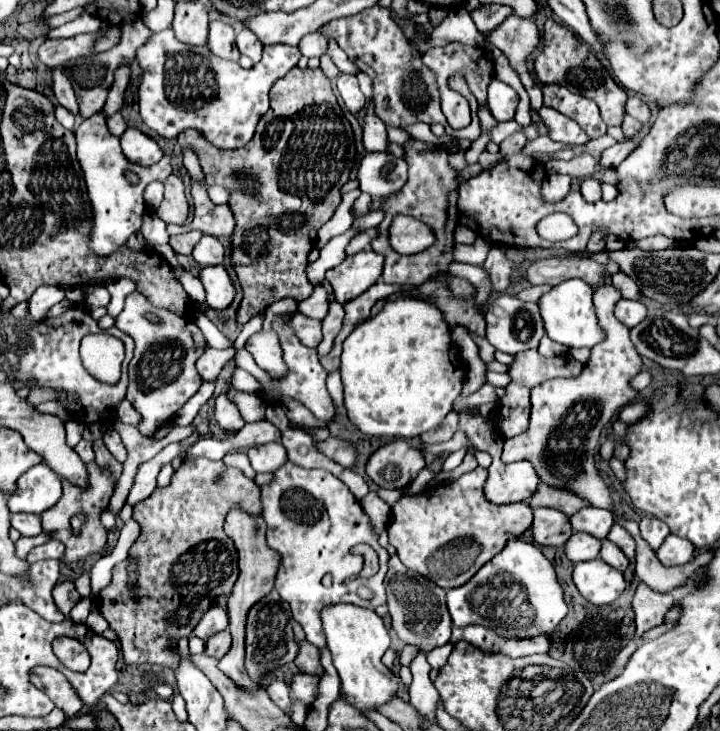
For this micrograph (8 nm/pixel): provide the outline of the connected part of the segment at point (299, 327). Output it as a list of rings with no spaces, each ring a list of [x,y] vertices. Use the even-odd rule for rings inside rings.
[[[295,313],[293,319],[291,319],[291,327],[293,331],[299,335],[301,343],[305,347],[317,347],[319,341],[323,339],[323,333],[321,333],[321,321],[317,319],[311,319],[303,313]]]

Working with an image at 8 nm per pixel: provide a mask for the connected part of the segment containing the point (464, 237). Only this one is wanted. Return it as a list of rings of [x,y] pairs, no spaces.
[[[457,225],[457,229],[455,229],[455,241],[457,241],[457,243],[473,245],[475,239],[477,239],[477,235],[475,235],[473,229],[469,229],[467,225]]]

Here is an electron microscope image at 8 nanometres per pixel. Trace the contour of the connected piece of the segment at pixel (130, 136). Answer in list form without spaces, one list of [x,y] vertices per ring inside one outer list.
[[[127,129],[121,135],[121,149],[131,163],[139,163],[143,167],[151,167],[163,157],[159,145],[139,129]]]

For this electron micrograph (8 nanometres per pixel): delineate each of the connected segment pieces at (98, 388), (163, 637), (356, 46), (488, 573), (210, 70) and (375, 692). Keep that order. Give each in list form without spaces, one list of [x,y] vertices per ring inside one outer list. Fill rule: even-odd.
[[[71,313],[71,323],[63,323],[63,317],[59,319],[45,319],[37,325],[33,325],[31,329],[17,329],[17,333],[23,339],[29,339],[29,343],[25,345],[25,349],[19,353],[19,369],[17,369],[17,379],[21,381],[35,381],[37,387],[57,387],[57,389],[65,389],[69,391],[69,395],[65,397],[69,401],[69,407],[75,411],[75,417],[85,421],[85,423],[97,423],[97,421],[105,421],[103,417],[111,417],[113,413],[109,413],[111,407],[115,407],[115,403],[119,403],[125,397],[125,389],[127,389],[127,365],[133,357],[133,339],[125,333],[121,333],[119,329],[107,329],[105,333],[121,339],[125,343],[125,361],[123,361],[123,375],[119,379],[119,383],[109,385],[109,383],[101,383],[97,379],[85,379],[85,371],[83,371],[83,363],[79,357],[79,343],[85,335],[89,333],[103,333],[97,323],[91,319],[89,313]]]
[[[203,457],[185,459],[175,471],[171,485],[165,489],[155,489],[147,499],[139,501],[133,507],[133,519],[141,527],[141,535],[129,549],[129,557],[123,563],[113,567],[113,579],[107,587],[99,591],[99,611],[107,619],[109,627],[119,635],[123,659],[127,665],[153,663],[169,669],[179,667],[177,643],[181,637],[191,635],[195,623],[207,607],[219,597],[233,589],[239,567],[237,567],[237,549],[233,541],[225,535],[223,523],[231,507],[243,507],[251,517],[263,513],[259,487],[247,479],[239,469],[227,467],[223,461],[209,461]],[[135,563],[137,581],[129,583],[129,565]]]
[[[367,9],[359,15],[333,19],[327,25],[319,29],[327,39],[335,39],[337,45],[347,53],[347,57],[373,79],[373,99],[375,99],[375,113],[395,127],[401,127],[405,123],[425,121],[425,123],[441,123],[447,129],[447,135],[457,139],[469,139],[475,141],[481,135],[479,117],[475,112],[477,99],[473,93],[463,87],[463,97],[471,105],[471,123],[465,129],[451,129],[440,106],[440,94],[435,85],[435,79],[427,67],[423,67],[419,53],[409,45],[407,37],[403,35],[401,27],[391,19],[389,9]]]
[[[521,539],[507,541],[505,549],[475,573],[475,579],[469,579],[463,587],[447,591],[447,609],[457,627],[479,623],[497,633],[517,637],[533,637],[553,631],[553,627],[567,615],[567,603],[553,565],[537,545]]]
[[[171,29],[155,33],[139,51],[137,59],[143,69],[139,87],[139,111],[143,123],[167,139],[175,139],[185,129],[197,129],[209,143],[219,149],[245,147],[257,121],[269,109],[271,85],[287,75],[301,53],[293,45],[277,43],[263,47],[263,59],[251,69],[229,63],[213,55],[207,47],[193,47],[177,41]]]
[[[337,603],[321,611],[323,633],[327,637],[327,647],[333,655],[333,665],[341,679],[341,697],[357,707],[361,713],[375,709],[375,705],[387,703],[395,697],[399,687],[399,677],[393,675],[383,663],[381,657],[389,649],[389,633],[381,617],[371,611],[349,603]]]

